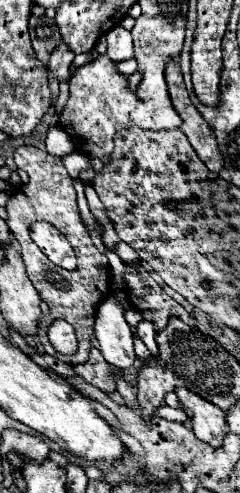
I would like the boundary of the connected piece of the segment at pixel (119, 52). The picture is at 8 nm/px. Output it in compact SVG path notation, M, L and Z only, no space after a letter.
M114 26L108 34L106 34L106 42L108 42L108 50L106 56L114 62L122 62L122 60L130 60L134 56L134 48L132 48L132 36L126 28L122 26Z

